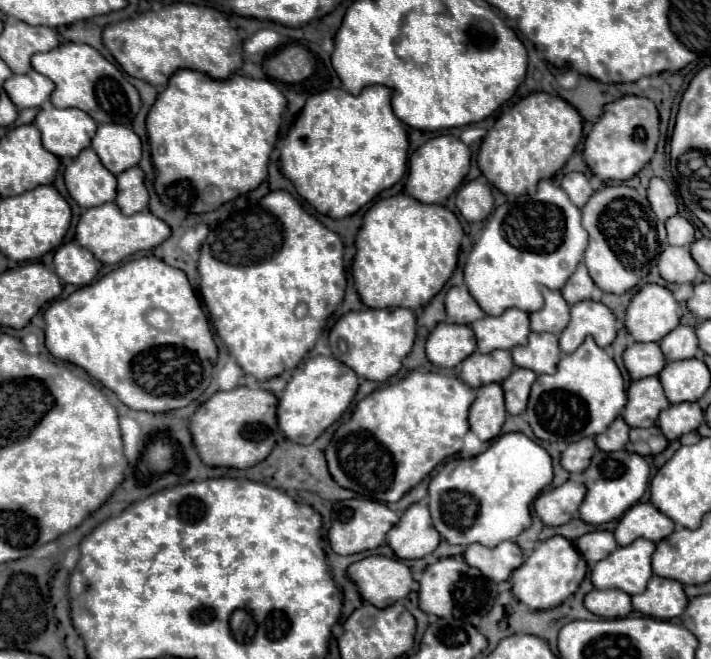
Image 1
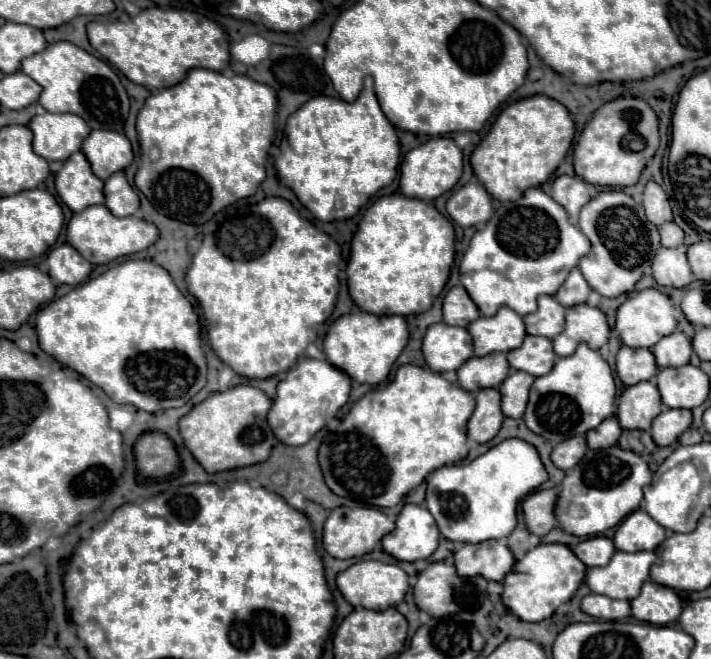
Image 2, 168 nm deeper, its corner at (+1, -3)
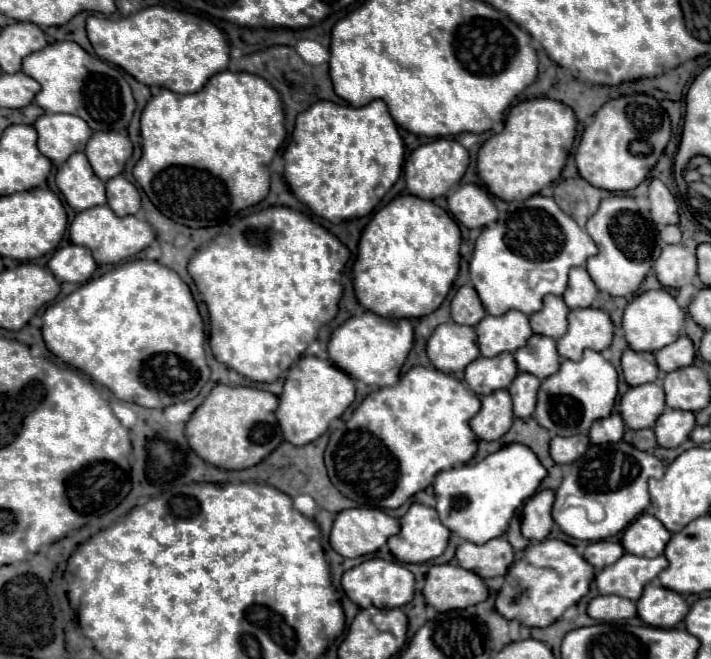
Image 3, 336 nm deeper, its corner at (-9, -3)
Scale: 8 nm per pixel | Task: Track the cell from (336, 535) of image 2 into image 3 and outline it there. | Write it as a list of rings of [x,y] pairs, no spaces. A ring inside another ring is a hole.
[[[344,509],[334,519],[330,545],[342,557],[362,557],[378,551],[398,529],[400,521],[380,509]]]

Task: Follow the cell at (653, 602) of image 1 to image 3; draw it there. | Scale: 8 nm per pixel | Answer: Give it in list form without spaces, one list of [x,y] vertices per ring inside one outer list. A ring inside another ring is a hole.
[[[648,583],[642,597],[636,601],[638,617],[652,627],[670,629],[678,625],[686,613],[688,605],[680,593],[674,593],[658,583]]]

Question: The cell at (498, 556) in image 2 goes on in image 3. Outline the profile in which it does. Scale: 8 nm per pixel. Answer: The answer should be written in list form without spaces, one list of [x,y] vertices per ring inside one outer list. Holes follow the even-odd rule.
[[[506,537],[490,539],[484,545],[464,541],[456,549],[456,561],[462,569],[474,571],[480,577],[500,577],[514,561],[514,549]]]

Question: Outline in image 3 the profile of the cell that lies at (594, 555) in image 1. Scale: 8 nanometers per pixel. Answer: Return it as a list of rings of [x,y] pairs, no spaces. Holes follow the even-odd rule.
[[[598,541],[598,543],[590,543],[584,549],[584,559],[594,569],[604,569],[608,565],[614,565],[622,555],[624,555],[624,549],[618,541]]]

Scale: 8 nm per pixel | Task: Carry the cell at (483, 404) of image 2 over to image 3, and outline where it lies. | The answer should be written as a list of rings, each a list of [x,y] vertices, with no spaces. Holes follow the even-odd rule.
[[[498,391],[482,397],[482,409],[472,419],[472,429],[480,439],[494,441],[510,429],[512,419],[512,399],[508,391]]]

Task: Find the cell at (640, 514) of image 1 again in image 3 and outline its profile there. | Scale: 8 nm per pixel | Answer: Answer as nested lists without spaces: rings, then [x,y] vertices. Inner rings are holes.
[[[642,513],[626,527],[622,535],[622,547],[626,553],[632,555],[658,557],[664,553],[668,539],[670,531],[658,519],[650,513]]]

